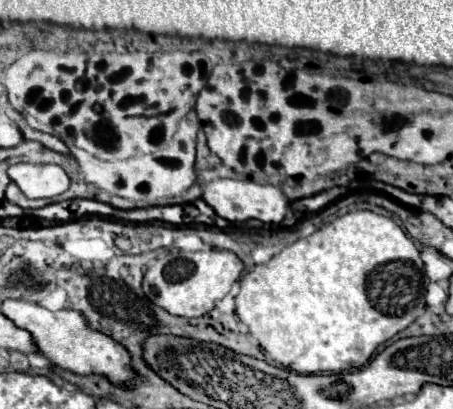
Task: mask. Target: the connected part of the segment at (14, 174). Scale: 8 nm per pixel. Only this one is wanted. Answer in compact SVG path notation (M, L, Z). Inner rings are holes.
M14 164L8 168L10 180L26 198L54 198L68 190L70 178L56 164Z

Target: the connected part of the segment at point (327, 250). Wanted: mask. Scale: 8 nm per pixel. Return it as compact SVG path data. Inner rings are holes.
M370 210L344 214L312 236L286 246L266 264L254 266L239 284L236 314L252 346L252 354L244 355L283 368L275 364L276 360L298 374L362 368L382 342L410 326L426 308L424 296L420 296L426 294L426 272L420 250L392 218Z

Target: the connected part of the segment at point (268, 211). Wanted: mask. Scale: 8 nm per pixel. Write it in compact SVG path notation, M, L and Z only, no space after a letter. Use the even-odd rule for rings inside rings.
M212 180L210 184L202 186L202 200L222 218L230 222L244 222L250 218L262 222L282 222L288 212L288 198L276 186L262 186L252 180Z

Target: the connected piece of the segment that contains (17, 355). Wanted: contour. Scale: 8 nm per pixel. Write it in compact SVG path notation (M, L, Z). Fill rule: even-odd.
M12 350L12 352L10 352L10 368L12 368L12 370L26 372L26 370L30 368L26 354L22 354L22 352L18 352L18 350Z

